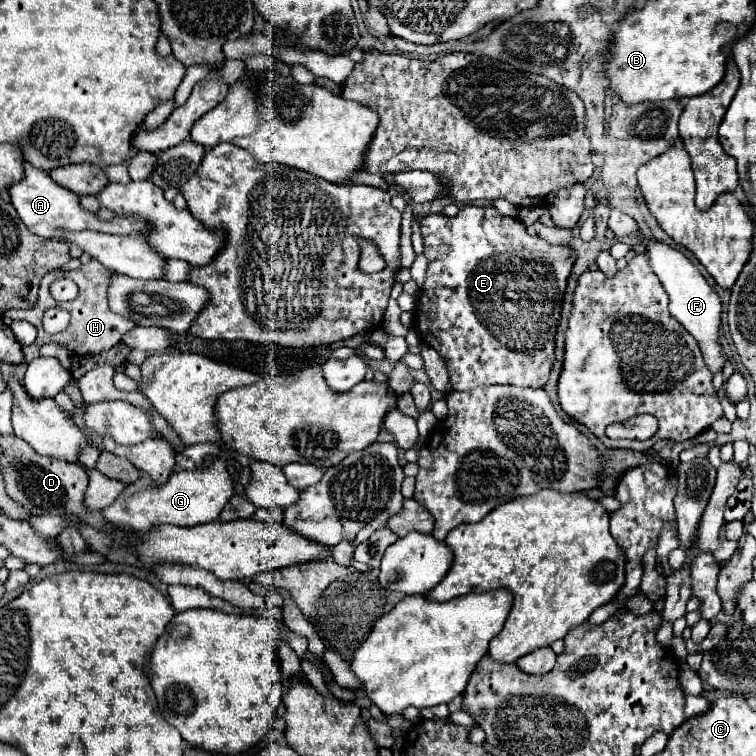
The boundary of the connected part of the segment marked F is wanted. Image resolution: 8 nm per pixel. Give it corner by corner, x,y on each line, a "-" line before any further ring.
660,241
644,243
644,247
646,247
646,255
650,259
652,271
658,275
658,279
662,281
662,285
670,297
670,303
668,303
670,315
674,315
674,319
678,319
682,323
682,327
690,335
694,335
712,375
720,373
728,361
728,357
722,349
722,341
720,341
720,313
722,313
720,297
712,291
712,287
706,283
706,279
700,275
700,271
688,261
688,257
684,253
680,253
676,247
668,245
668,243
660,243

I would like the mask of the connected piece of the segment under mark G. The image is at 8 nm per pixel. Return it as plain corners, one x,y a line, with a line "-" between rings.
216,459
206,469
172,473
164,485
158,485
154,483
154,479
148,479
148,475
142,475
138,481
130,483
110,507
102,509
102,515
110,523
130,527
142,533
152,531
154,527
160,525
190,527
190,525
216,521
232,495
234,495
234,483
226,469
226,459

